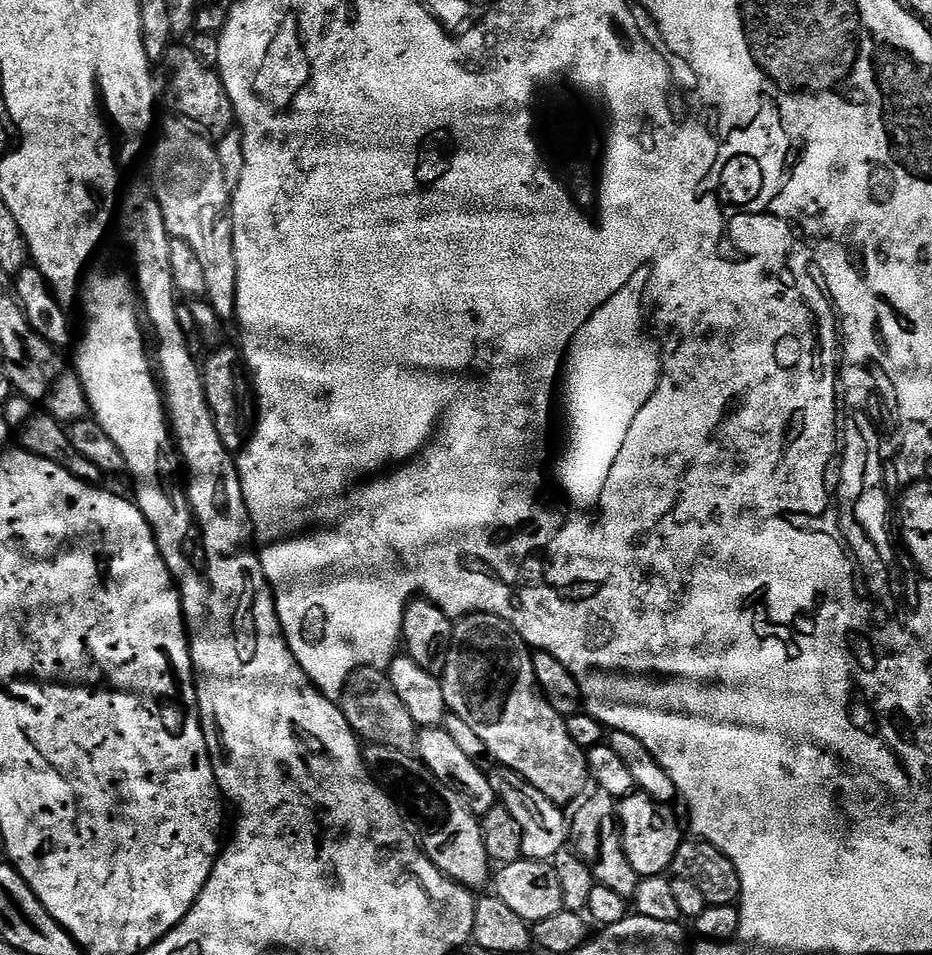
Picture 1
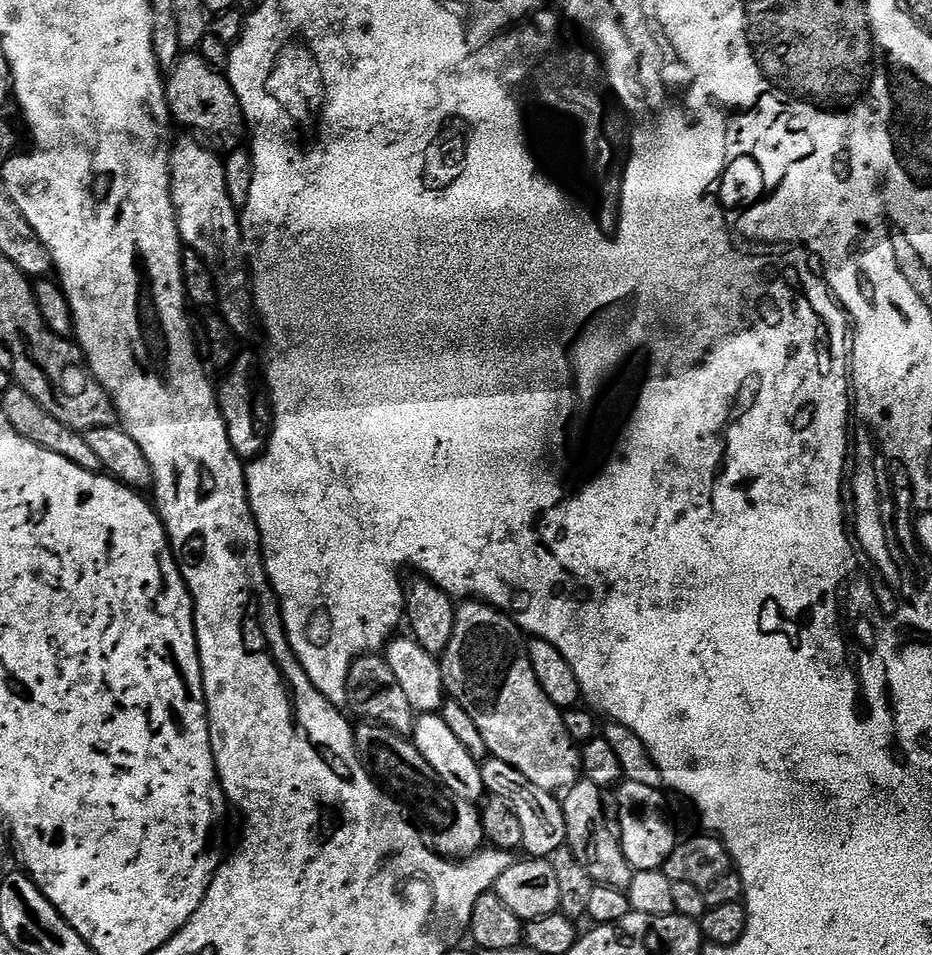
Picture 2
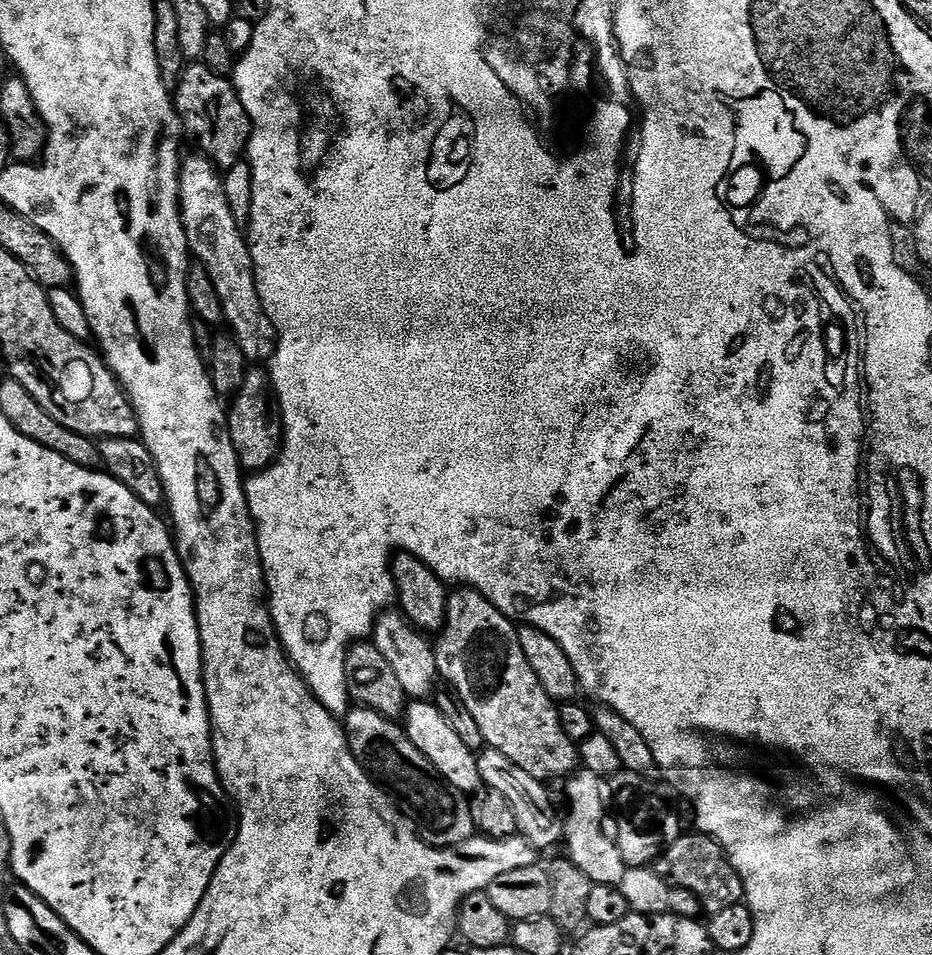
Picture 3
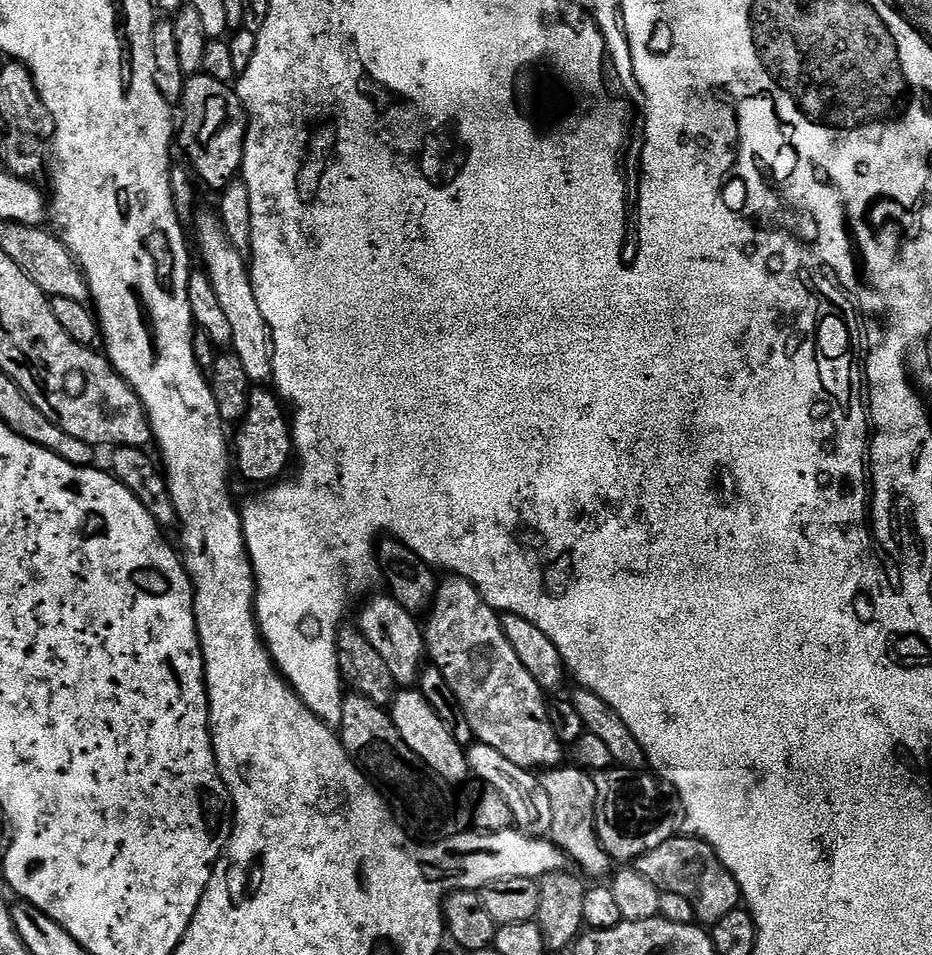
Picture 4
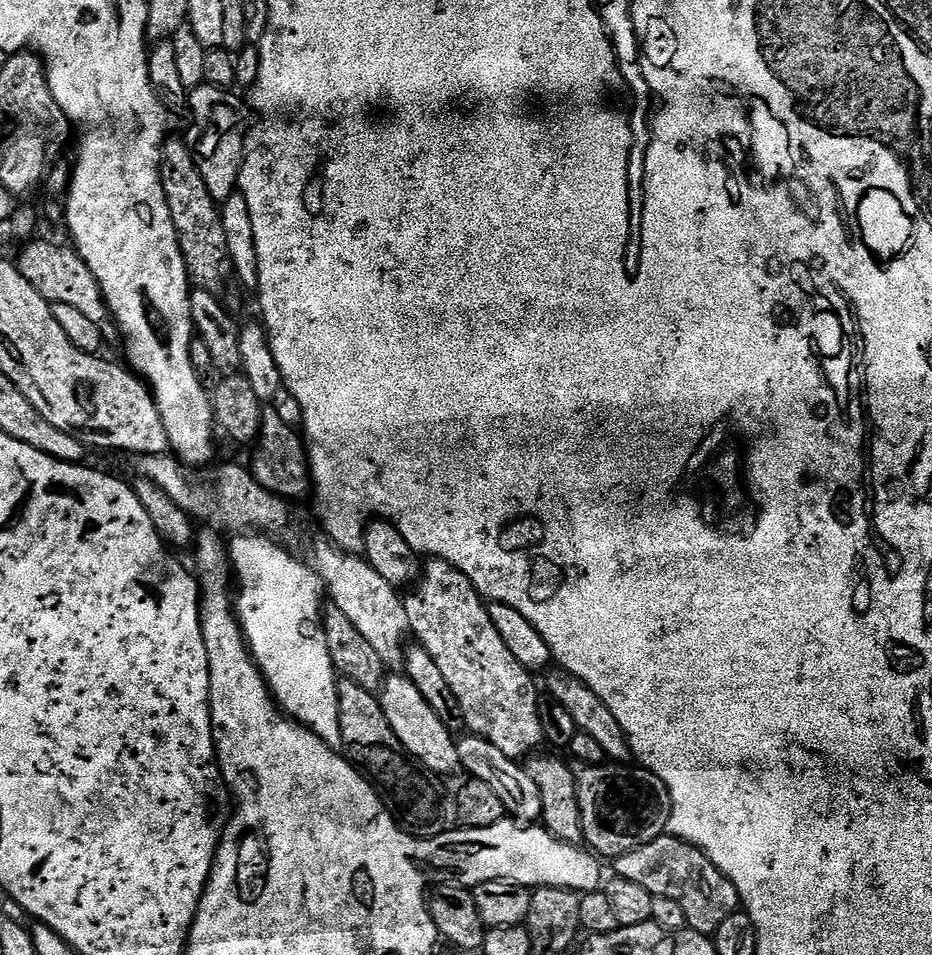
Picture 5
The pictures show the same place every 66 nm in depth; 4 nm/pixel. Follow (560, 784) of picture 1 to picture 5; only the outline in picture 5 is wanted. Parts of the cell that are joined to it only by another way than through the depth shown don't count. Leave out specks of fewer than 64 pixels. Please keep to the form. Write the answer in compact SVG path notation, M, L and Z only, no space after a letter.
M429 559L423 565L418 583L404 596L404 605L406 618L410 618L411 635L420 639L417 640L419 647L425 648L430 658L434 658L434 663L442 670L450 690L454 690L454 698L458 698L458 706L462 706L467 731L481 736L483 740L489 740L491 744L498 746L498 750L502 750L502 754L514 761L519 761L520 756L531 757L539 749L536 747L545 743L540 717L540 696L532 681L535 679L533 673L523 668L514 654L510 654L506 642L502 642L502 634L498 634L488 613L485 597L477 590L471 576L462 574L462 570L458 570L455 564Z

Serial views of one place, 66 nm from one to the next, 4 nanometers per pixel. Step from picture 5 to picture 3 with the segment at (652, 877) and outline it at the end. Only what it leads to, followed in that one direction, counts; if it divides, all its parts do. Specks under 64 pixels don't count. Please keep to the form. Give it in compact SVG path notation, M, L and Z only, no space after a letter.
M681 834L654 861L654 867L657 874L669 886L690 890L690 894L694 894L694 898L698 898L701 909L708 916L713 916L718 914L718 910L726 910L726 906L734 906L744 900L744 883L740 875L734 870L732 863L729 862L724 847L718 841L703 834L695 835Z

